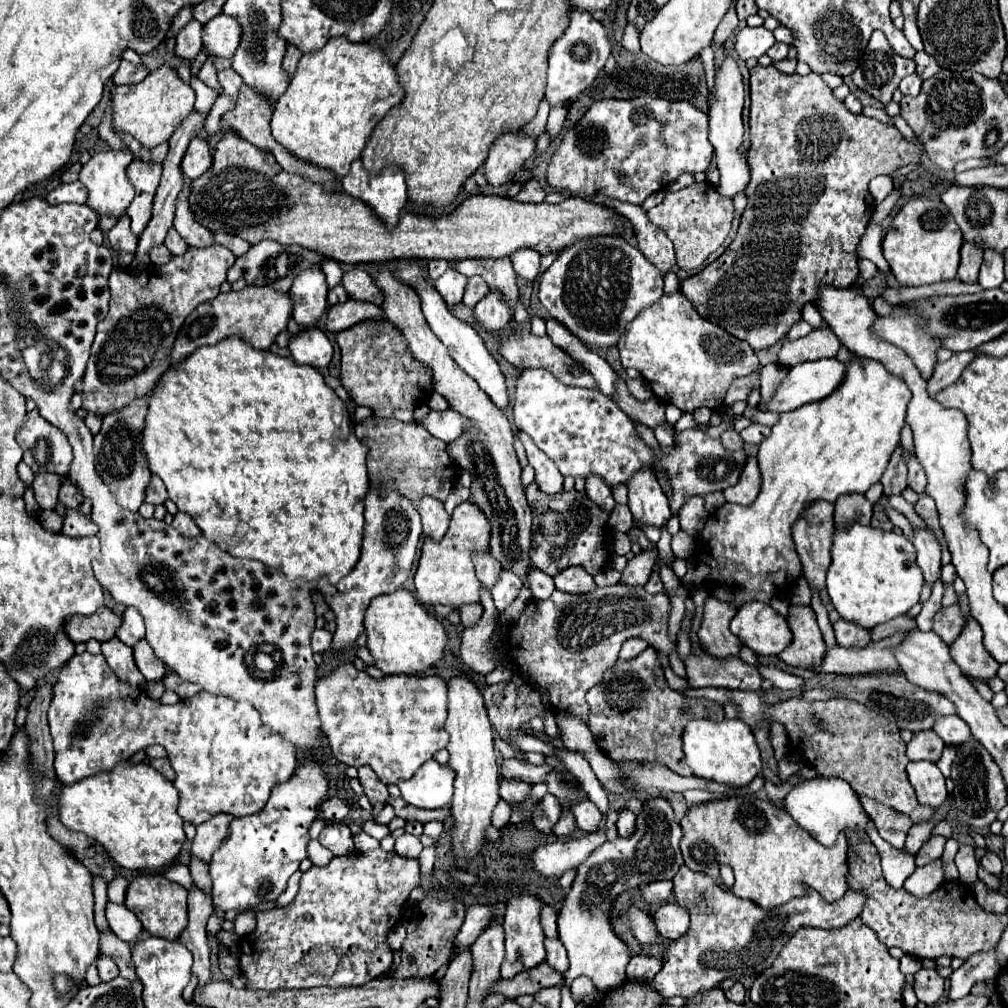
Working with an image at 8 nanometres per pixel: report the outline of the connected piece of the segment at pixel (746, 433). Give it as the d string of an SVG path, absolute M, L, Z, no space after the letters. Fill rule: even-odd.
M753 423L753 425L749 425L747 429L741 431L741 437L743 437L745 443L761 443L769 435L771 435L771 427L765 427L765 425L759 425L759 423Z

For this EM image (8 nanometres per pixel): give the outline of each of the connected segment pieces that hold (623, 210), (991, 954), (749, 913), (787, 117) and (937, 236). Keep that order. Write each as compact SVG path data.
M593 195L591 201L613 207L619 215L627 217L635 227L637 247L645 255L645 259L649 263L653 263L661 275L667 275L671 271L671 267L675 265L673 243L669 243L669 239L665 239L663 231L657 231L657 227L653 227L653 223L649 223L647 213L641 207L629 205L629 203L611 199L611 197L601 197L601 195Z
M979 951L971 957L965 959L963 967L953 971L951 979L951 989L949 989L949 999L961 999L969 995L971 987L981 981L991 981L999 973L997 965L997 951Z
M685 865L681 867L681 897L693 899L693 911L697 911L697 917L691 917L691 929L687 935L667 945L663 969L653 979L655 989L667 999L675 995L691 997L701 989L713 989L727 977L757 977L773 965L783 945L799 927L837 929L857 917L865 907L865 893L851 889L835 903L827 903L817 891L809 891L773 911L765 911L747 899L735 897L729 889L719 887L711 877L693 873Z
M755 65L753 69L749 69L749 73L751 73L751 119L749 119L751 147L749 147L749 153L747 153L747 161L749 161L749 167L751 167L751 183L749 183L747 191L745 191L747 193L747 207L745 207L745 213L741 217L741 225L739 225L735 241L727 247L727 251L717 261L707 265L703 271L687 277L681 283L681 293L691 301L691 305L695 307L695 311L703 319L719 325L727 333L747 341L755 351L759 351L759 349L775 345L779 339L783 339L787 335L789 327L801 319L801 307L805 303L815 301L819 283L827 283L827 285L835 285L835 287L851 287L855 283L855 279L859 275L859 269L857 269L859 257L857 257L855 249L857 249L857 243L859 243L861 235L867 229L869 217L875 211L875 201L873 201L873 197L869 193L869 181L873 177L877 177L877 175L893 175L899 167L905 167L909 163L919 163L923 145L905 141L903 135L897 131L897 127L885 125L885 123L881 123L881 121L877 121L873 117L851 113L845 107L843 101L835 99L835 95L823 83L819 73L809 73L805 77L795 75L795 73L787 75L787 73L777 71L773 65L769 65L769 67Z
M913 197L893 217L887 235L883 237L883 257L891 265L891 273L901 285L919 287L957 277L959 251L963 245L961 229L957 227L951 211L941 199Z

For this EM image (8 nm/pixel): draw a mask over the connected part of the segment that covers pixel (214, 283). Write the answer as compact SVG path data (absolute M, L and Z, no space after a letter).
M213 245L207 249L191 247L185 255L171 257L167 265L147 267L139 275L133 275L121 267L113 269L109 277L109 291L111 291L109 313L97 325L97 337L91 347L91 359L83 375L83 393L87 395L83 399L83 409L99 413L99 415L107 415L109 411L123 407L131 399L139 399L141 395L145 395L145 391L149 391L149 387L155 385L161 373L167 371L169 359L171 359L169 355L171 355L177 331L183 325L185 317L197 305L219 295L219 287L227 279L227 271L233 263L235 263L235 255L229 249L225 249L223 245Z

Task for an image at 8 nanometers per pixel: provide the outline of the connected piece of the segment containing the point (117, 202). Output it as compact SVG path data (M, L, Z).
M121 149L121 151L101 151L101 153L95 153L81 169L79 173L79 181L85 185L89 197L87 197L87 205L97 213L97 215L113 215L117 219L121 219L127 211L127 207L131 205L133 197L135 197L135 191L133 191L133 185L129 183L127 175L125 175L125 169L127 165L133 161L133 153L127 151L127 149Z

